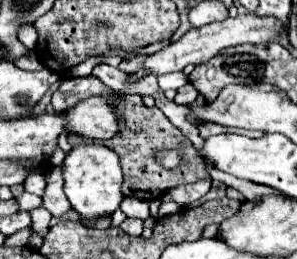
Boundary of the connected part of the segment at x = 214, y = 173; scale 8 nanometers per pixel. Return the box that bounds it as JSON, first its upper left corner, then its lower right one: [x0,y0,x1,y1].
[207,166,277,200]

